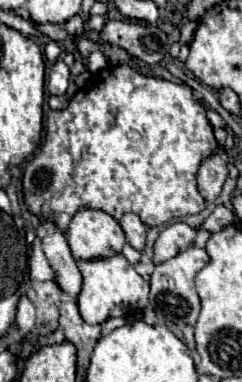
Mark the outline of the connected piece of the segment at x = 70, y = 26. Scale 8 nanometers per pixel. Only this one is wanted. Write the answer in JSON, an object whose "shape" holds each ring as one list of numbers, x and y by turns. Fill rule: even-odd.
{"shape":[[82,16,70,18,70,20,64,24,64,30,66,30,70,36,84,36,84,20,82,20]]}

